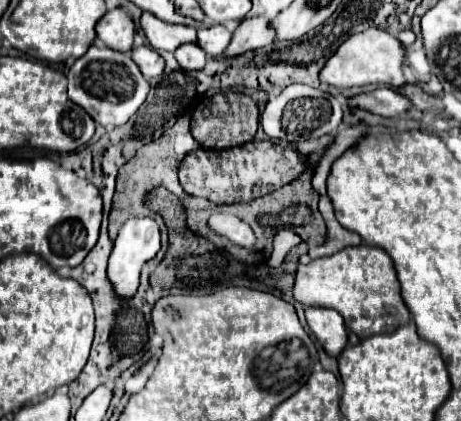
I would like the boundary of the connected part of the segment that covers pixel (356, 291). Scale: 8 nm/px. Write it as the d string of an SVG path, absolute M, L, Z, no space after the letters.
M349 246L333 256L311 260L307 266L299 266L295 274L293 298L303 308L319 306L337 310L345 326L361 340L375 334L391 334L399 326L411 320L411 312L401 298L399 280L391 258L385 250L375 246Z

